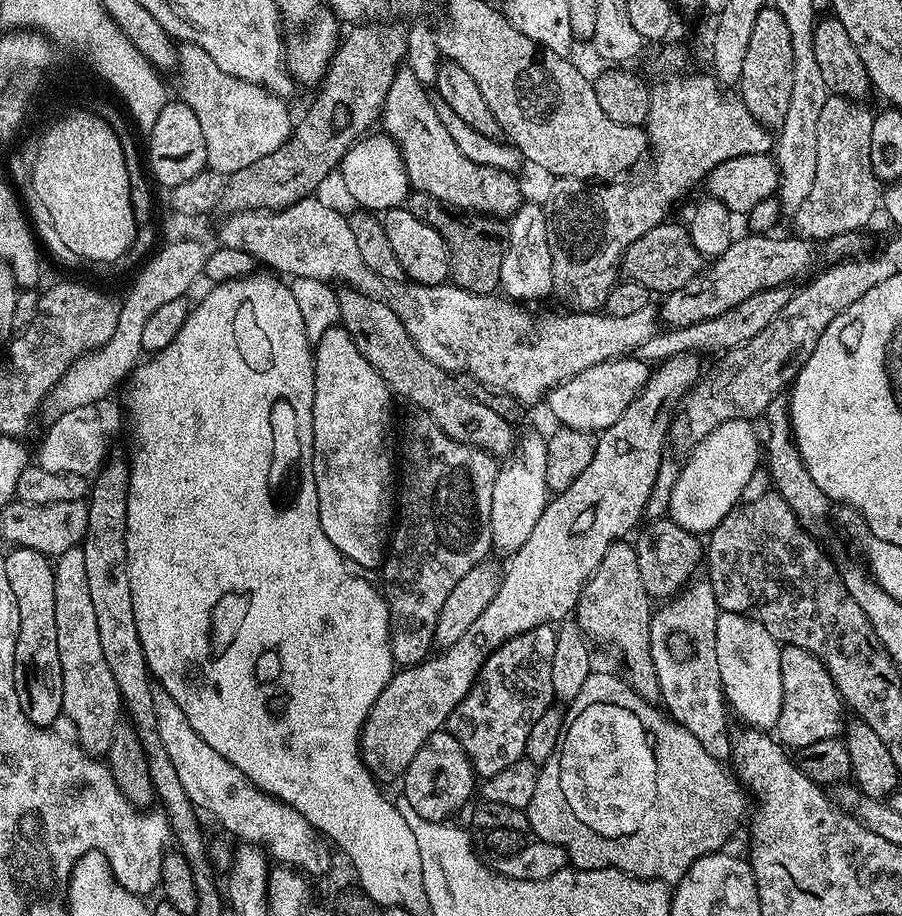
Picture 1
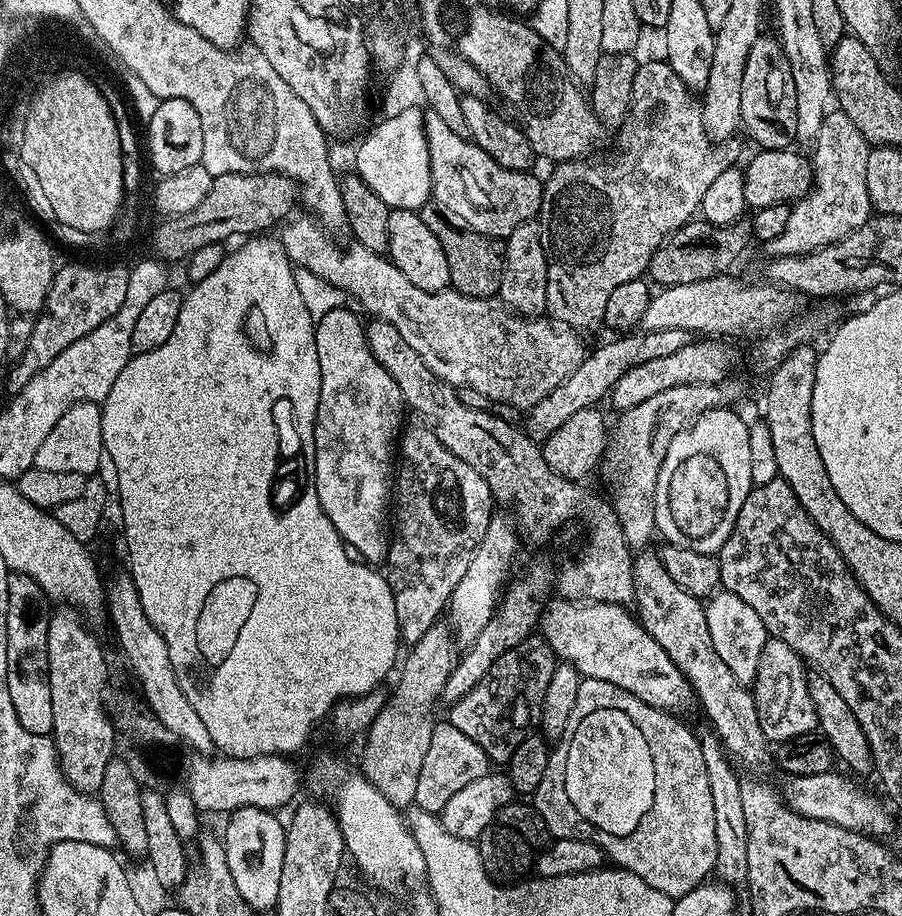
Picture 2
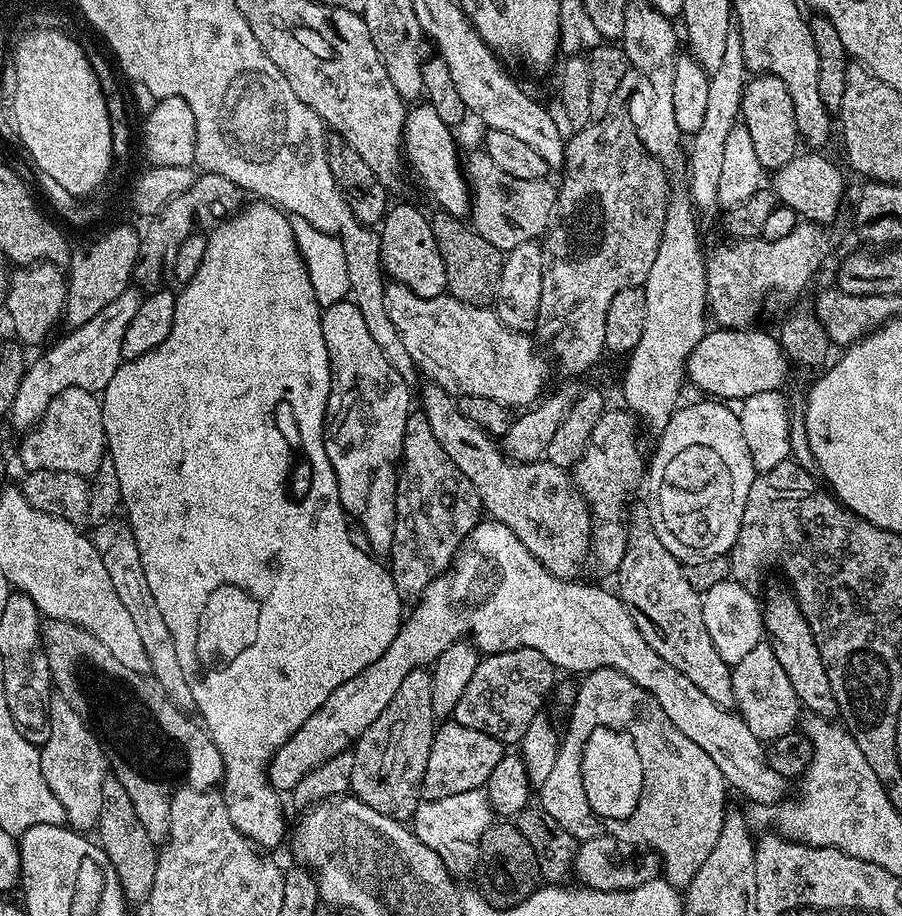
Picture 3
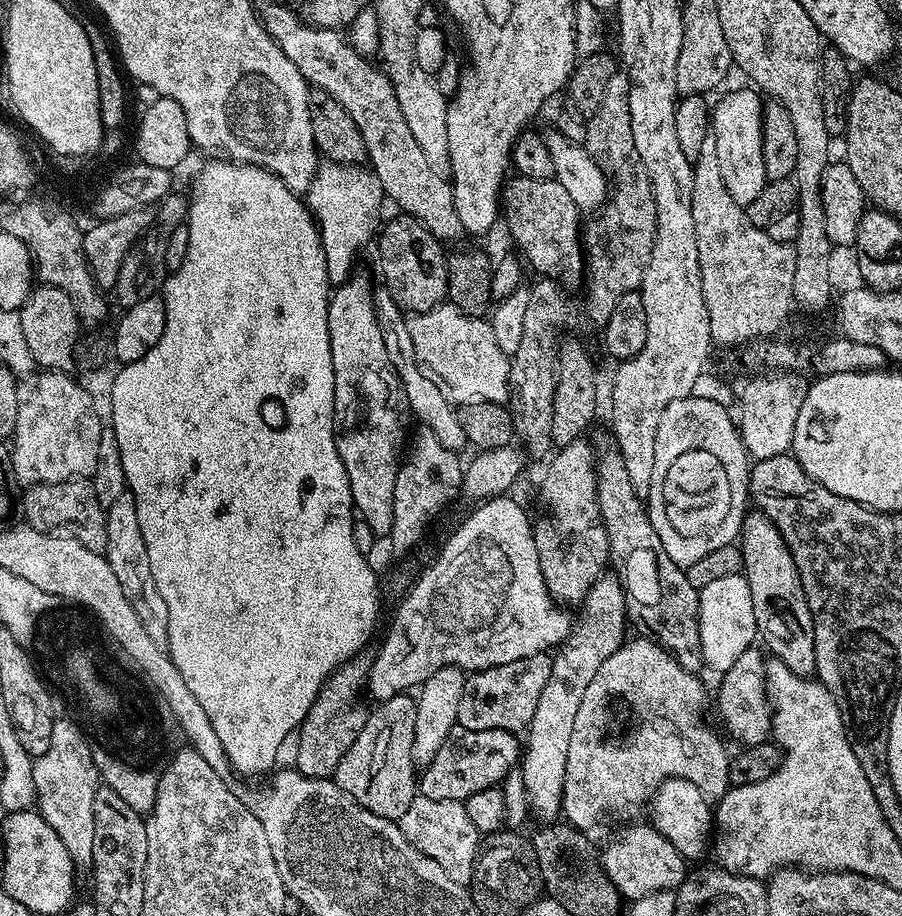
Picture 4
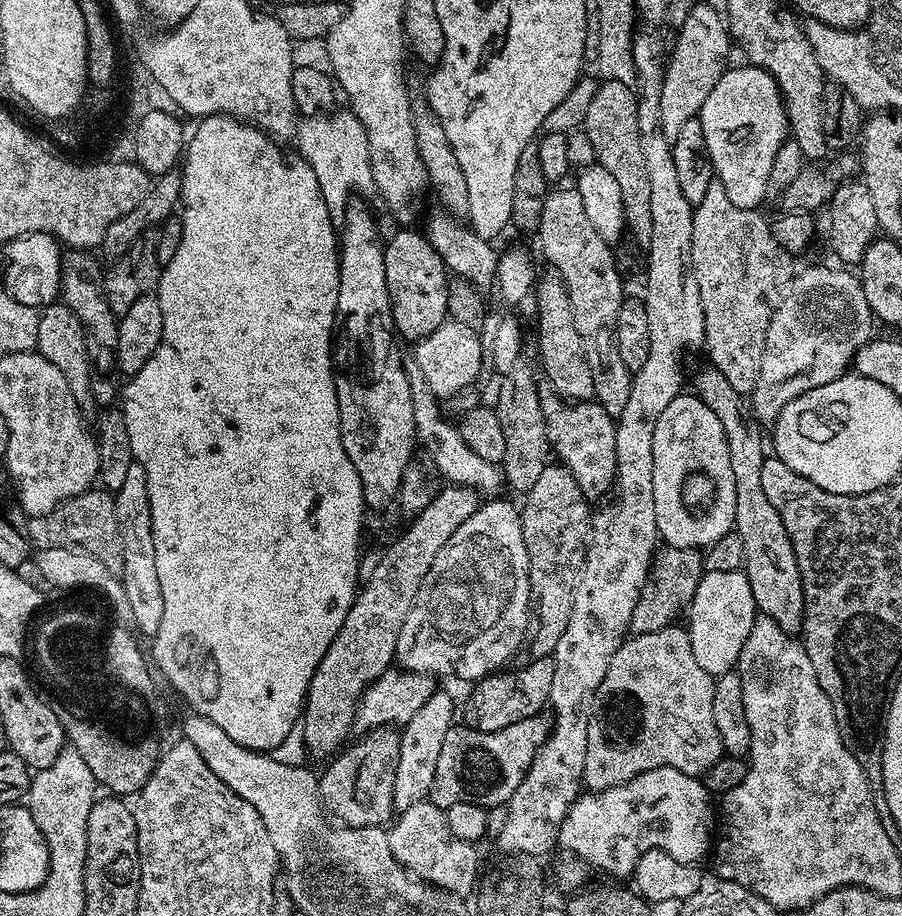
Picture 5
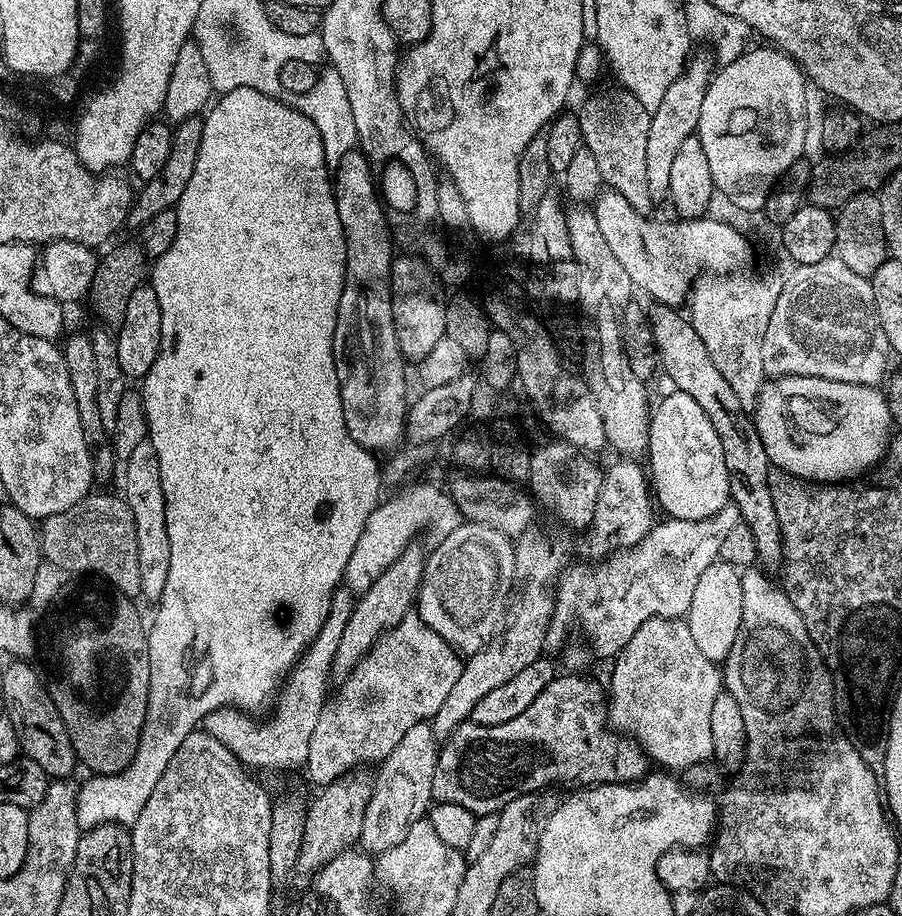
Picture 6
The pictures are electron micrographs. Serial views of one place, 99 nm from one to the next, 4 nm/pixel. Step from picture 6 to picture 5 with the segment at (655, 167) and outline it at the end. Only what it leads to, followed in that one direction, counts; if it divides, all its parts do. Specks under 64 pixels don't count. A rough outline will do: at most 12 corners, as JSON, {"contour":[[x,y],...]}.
{"contour":[[694,5],[660,83],[670,142],[730,67],[725,17]]}

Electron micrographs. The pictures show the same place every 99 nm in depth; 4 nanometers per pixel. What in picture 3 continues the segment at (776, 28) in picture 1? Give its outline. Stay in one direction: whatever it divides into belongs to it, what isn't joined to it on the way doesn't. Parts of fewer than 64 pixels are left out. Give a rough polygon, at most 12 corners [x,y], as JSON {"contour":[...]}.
{"contour":[[777,76],[744,85],[742,126],[766,170],[802,141],[794,98]]}

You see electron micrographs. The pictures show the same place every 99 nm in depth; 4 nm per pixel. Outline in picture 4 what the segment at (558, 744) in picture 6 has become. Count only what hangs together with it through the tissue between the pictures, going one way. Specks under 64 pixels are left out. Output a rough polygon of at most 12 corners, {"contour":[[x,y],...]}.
{"contour":[[454,727],[418,776],[419,795],[469,800],[503,785],[517,733]]}

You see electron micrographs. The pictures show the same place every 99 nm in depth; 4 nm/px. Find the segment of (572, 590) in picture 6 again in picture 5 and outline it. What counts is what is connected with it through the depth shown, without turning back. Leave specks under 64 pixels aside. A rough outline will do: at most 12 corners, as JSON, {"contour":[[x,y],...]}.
{"contour":[[661,547],[633,633],[669,627],[705,573],[695,548]]}

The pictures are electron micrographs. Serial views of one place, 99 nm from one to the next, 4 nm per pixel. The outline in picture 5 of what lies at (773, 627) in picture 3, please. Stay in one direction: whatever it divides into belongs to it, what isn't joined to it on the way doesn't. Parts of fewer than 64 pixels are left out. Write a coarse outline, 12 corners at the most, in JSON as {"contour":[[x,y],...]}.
{"contour":[[711,366],[691,391],[722,422],[736,523],[759,615],[796,634],[794,546],[762,490],[766,436]]}

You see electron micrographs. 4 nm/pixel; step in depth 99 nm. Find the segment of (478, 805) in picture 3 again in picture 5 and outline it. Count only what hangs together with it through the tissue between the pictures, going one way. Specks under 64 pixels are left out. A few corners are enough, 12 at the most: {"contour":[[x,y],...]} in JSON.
{"contour":[[431,799],[387,829],[390,854],[435,888],[471,893],[476,848]]}

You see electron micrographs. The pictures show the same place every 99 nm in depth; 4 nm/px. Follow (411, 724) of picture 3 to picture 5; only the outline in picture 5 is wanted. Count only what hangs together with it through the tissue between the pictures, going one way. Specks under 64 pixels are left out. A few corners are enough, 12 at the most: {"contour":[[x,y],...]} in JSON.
{"contour":[[363,733],[319,773],[320,802],[347,827],[394,814],[400,737]]}

